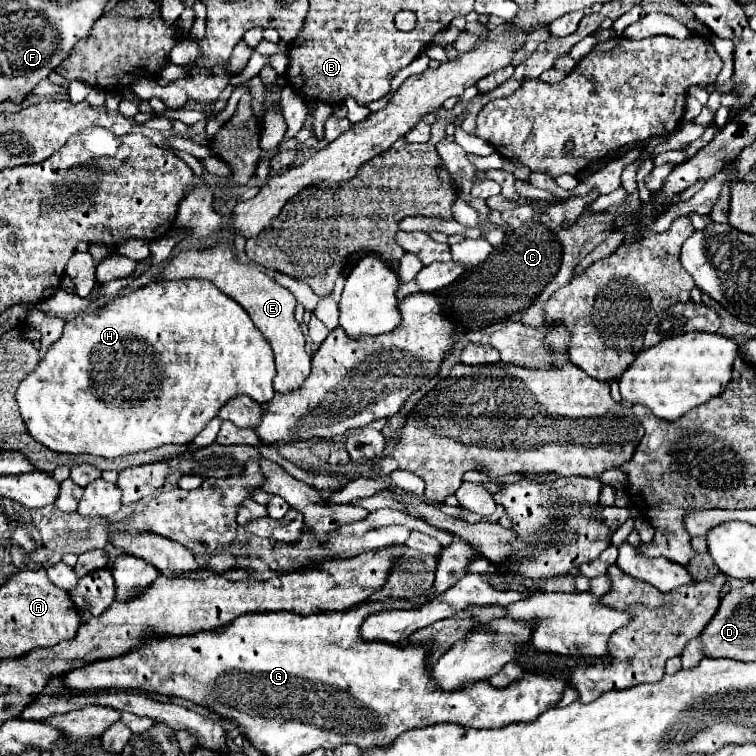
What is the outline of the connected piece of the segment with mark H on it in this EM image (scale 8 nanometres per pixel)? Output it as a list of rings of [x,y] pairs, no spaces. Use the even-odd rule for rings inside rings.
[[[152,280],[146,286],[140,286],[132,290],[126,296],[116,296],[106,302],[106,306],[98,312],[82,312],[70,322],[66,322],[62,336],[48,348],[46,356],[38,362],[38,366],[20,382],[16,390],[16,400],[20,406],[20,414],[26,422],[26,428],[34,440],[40,444],[48,446],[50,450],[56,452],[70,452],[70,454],[94,454],[102,458],[116,458],[132,452],[142,452],[142,450],[152,450],[160,448],[164,444],[188,444],[200,430],[216,416],[218,408],[234,398],[236,394],[246,394],[256,402],[268,402],[274,396],[272,380],[274,380],[276,368],[274,368],[274,358],[272,350],[266,342],[266,338],[260,334],[260,330],[254,326],[250,316],[238,302],[234,302],[230,296],[222,294],[210,280],[162,280],[156,282]]]

